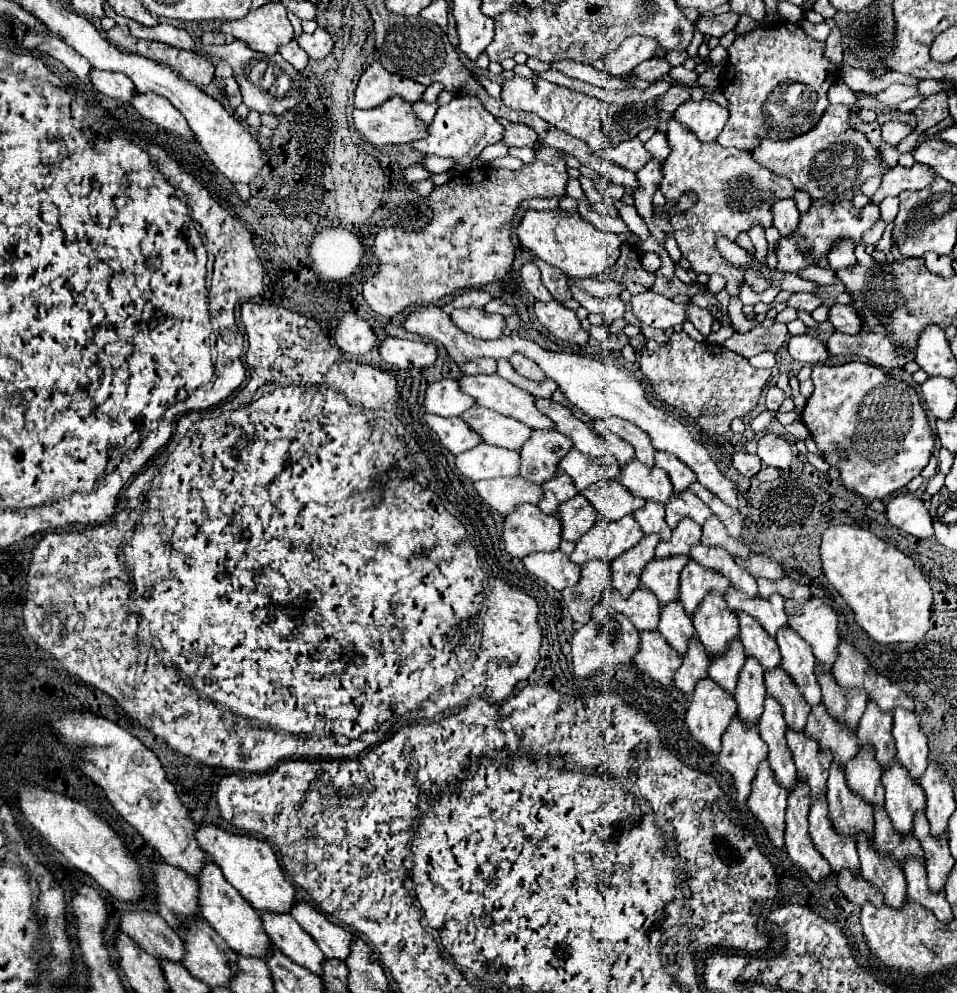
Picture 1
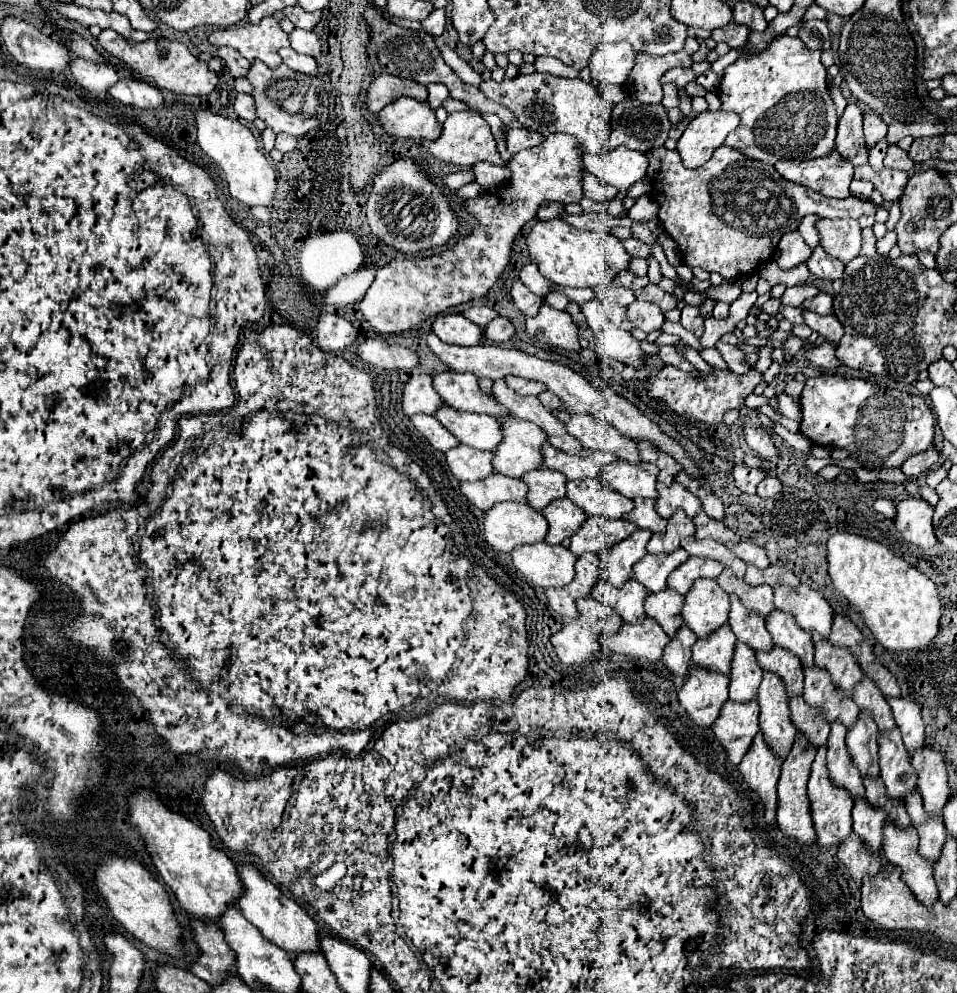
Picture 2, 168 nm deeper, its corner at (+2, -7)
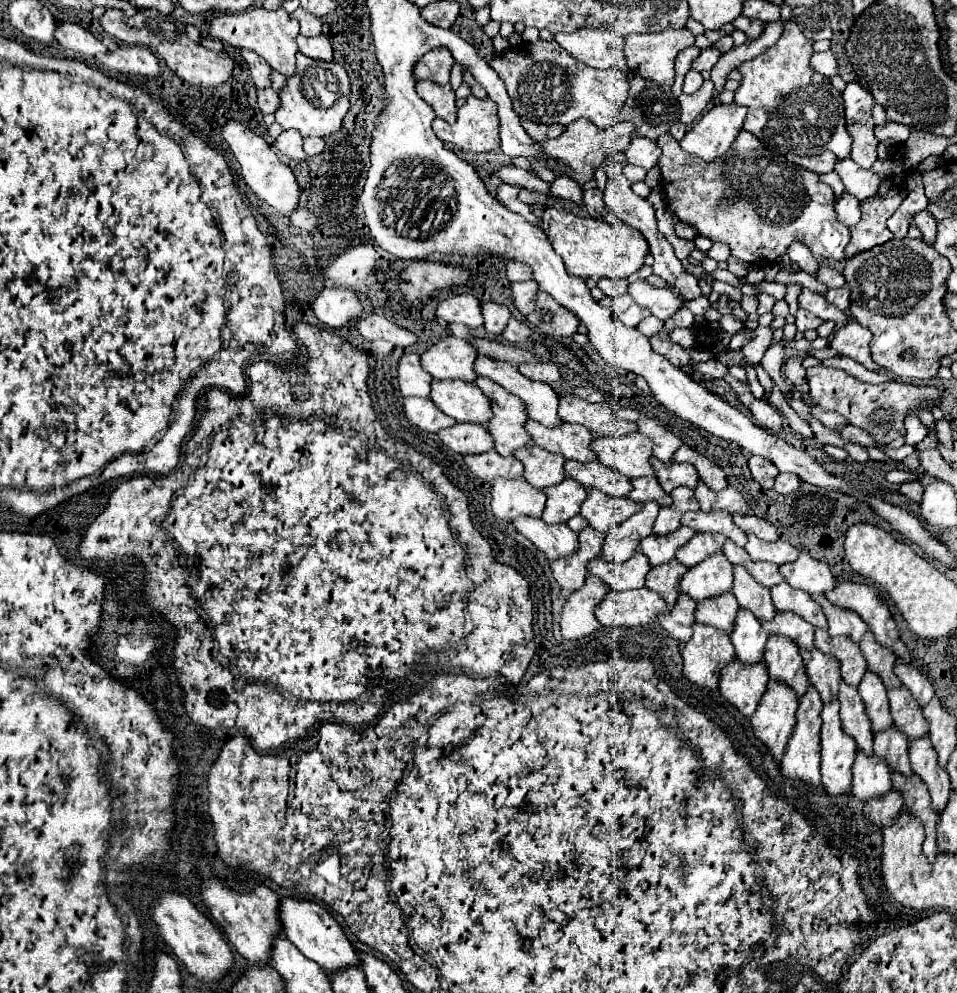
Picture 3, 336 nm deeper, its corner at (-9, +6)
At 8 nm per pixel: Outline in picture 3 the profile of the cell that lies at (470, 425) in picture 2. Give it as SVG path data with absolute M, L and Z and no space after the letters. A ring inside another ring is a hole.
M433 380L429 398L435 406L457 422L473 422L485 426L485 420L493 416L489 412L489 400L471 382L465 380Z

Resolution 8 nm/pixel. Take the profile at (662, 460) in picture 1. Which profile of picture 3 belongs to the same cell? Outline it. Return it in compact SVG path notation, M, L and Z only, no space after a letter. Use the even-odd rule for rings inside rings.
M619 408L615 412L617 418L621 420L629 420L637 424L637 430L643 432L645 436L649 436L653 440L653 456L659 458L661 462L671 462L675 450L683 444L679 436L675 436L673 432L669 432L667 428L663 428L661 424L657 424L655 420L647 418L645 414L637 412L637 410L629 410L629 408Z

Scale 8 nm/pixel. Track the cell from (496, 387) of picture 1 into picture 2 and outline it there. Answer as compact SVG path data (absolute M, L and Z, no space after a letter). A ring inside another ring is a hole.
M446 371L434 377L434 389L442 395L444 403L470 413L484 413L496 419L510 417L506 409L492 393L484 393L478 385L478 377L472 373L454 373Z

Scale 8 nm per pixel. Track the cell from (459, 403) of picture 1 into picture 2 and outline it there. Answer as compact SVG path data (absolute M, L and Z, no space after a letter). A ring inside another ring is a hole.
M412 375L404 389L404 399L402 407L406 415L416 415L416 413L426 413L434 415L440 407L444 405L442 397L436 393L432 385L430 375Z

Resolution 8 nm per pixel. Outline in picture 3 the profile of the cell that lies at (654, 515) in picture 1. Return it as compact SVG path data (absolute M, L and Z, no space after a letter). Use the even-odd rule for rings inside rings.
M641 476L641 478L633 478L631 480L631 486L633 486L633 492L627 494L629 500L635 500L635 502L657 502L659 506L665 506L665 504L671 504L669 500L669 494L663 492L663 488L659 486L657 478L655 476Z

